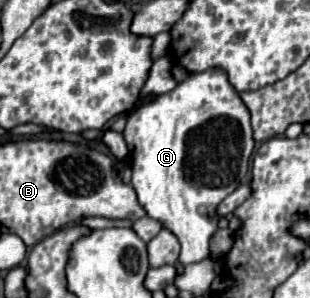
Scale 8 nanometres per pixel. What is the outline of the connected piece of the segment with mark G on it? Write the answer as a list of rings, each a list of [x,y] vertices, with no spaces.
[[[222,68],[190,72],[174,90],[140,104],[128,114],[124,140],[130,150],[132,188],[138,194],[138,202],[146,208],[150,218],[158,220],[180,240],[178,262],[188,266],[210,258],[210,240],[216,234],[220,220],[216,208],[248,178],[248,164],[256,146],[252,138],[250,112],[238,90],[228,82],[226,72]]]

